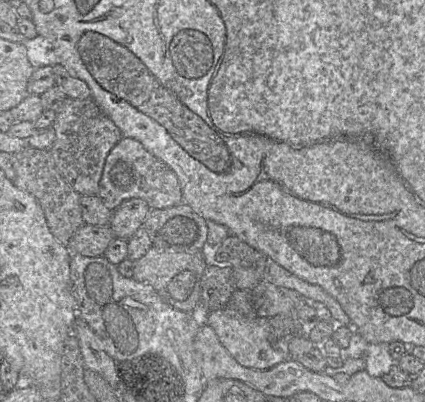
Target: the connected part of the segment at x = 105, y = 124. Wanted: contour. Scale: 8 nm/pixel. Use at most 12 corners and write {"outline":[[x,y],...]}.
{"outline":[[92,98],[56,111],[50,152],[81,196],[98,195],[123,137]]}

